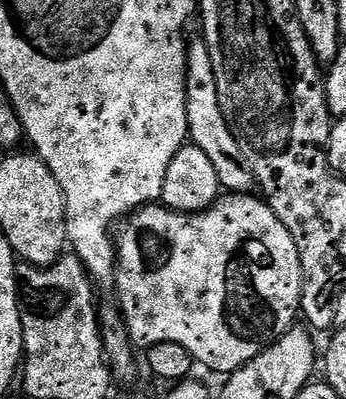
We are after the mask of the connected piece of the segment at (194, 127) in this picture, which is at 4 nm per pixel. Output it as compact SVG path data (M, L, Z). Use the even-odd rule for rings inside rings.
M198 37L188 48L188 72L186 73L186 117L188 134L193 146L202 149L206 157L213 162L214 171L218 174L221 186L232 193L249 192L255 184L249 163L244 157L243 147L237 142L232 130L228 127L225 115L218 101L217 78L210 48L203 38Z

